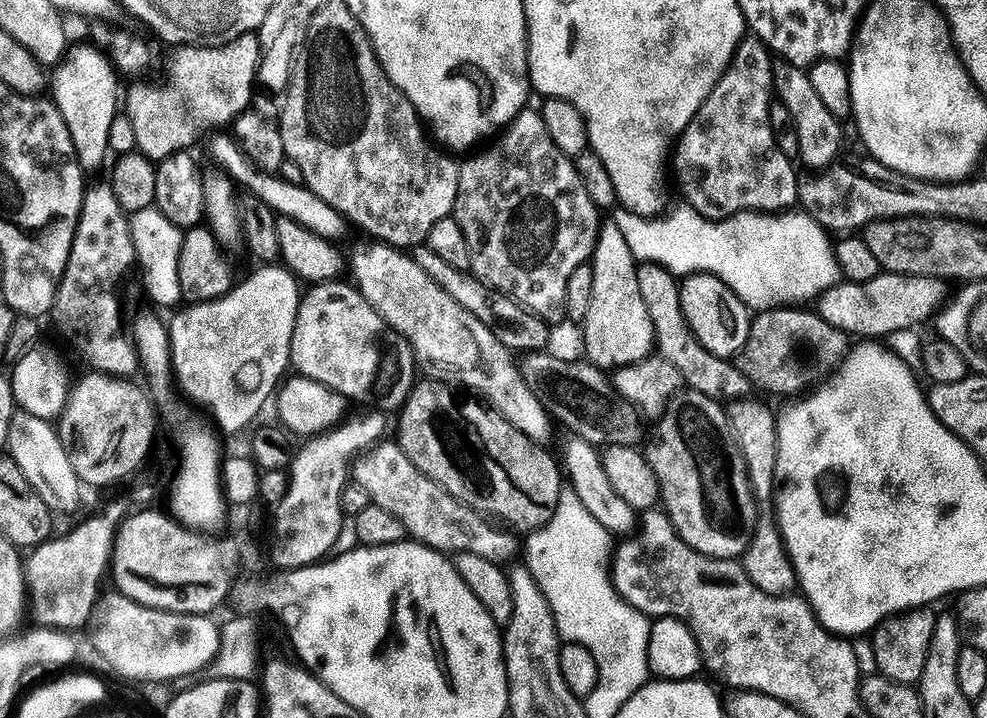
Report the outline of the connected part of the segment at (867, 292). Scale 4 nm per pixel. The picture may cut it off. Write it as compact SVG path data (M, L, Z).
M881 272L876 278L861 282L841 282L828 292L820 293L818 297L818 311L820 317L830 326L847 332L851 337L866 340L882 340L890 334L904 329L915 329L920 322L929 320L939 311L943 303L944 286L941 279L928 276L904 276Z

